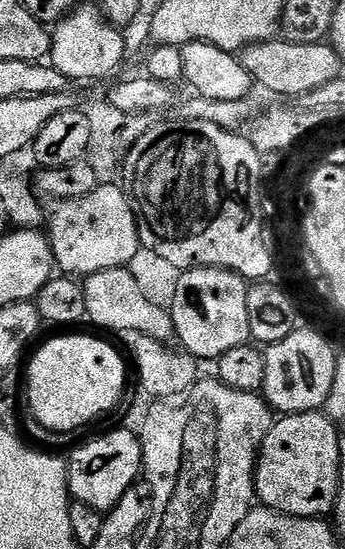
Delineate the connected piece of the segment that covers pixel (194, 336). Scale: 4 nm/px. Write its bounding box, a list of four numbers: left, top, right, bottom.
[170,267,251,360]

